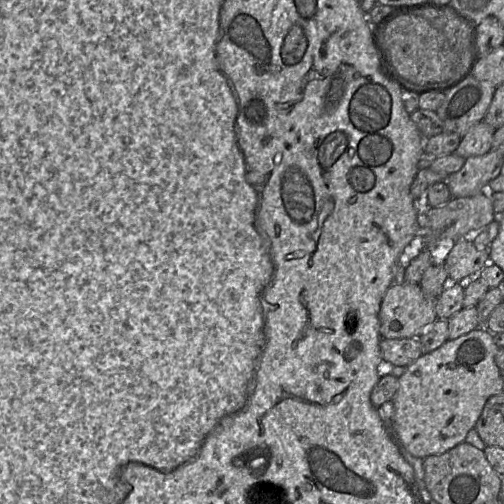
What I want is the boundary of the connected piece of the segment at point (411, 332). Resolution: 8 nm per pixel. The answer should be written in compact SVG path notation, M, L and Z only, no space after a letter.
M403 282L391 285L382 299L379 311L381 338L419 338L437 320L437 300L425 295L418 284Z

